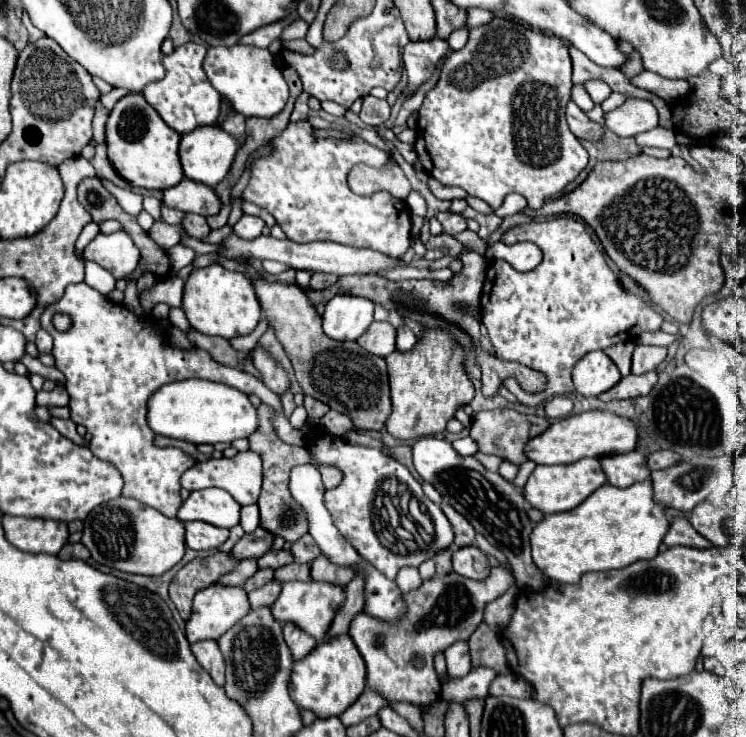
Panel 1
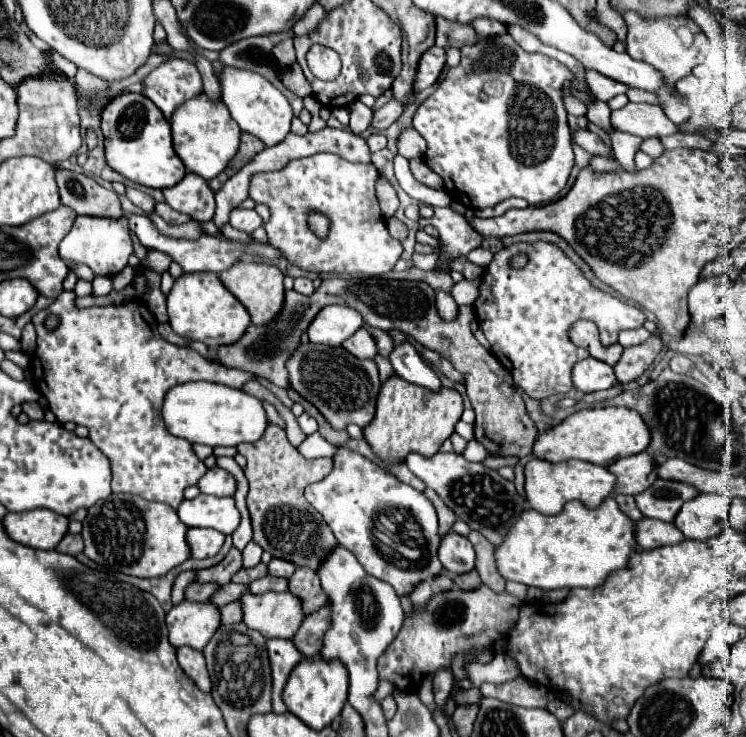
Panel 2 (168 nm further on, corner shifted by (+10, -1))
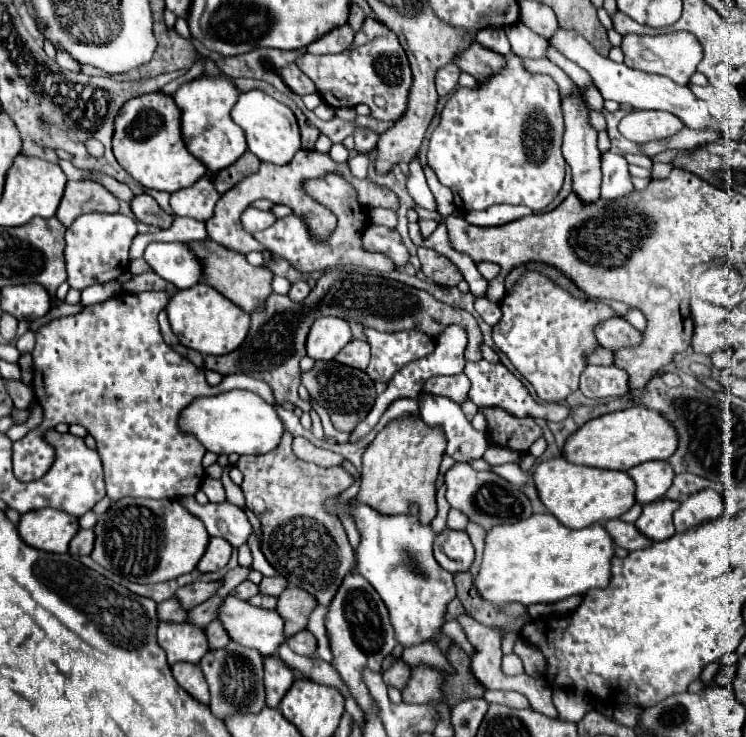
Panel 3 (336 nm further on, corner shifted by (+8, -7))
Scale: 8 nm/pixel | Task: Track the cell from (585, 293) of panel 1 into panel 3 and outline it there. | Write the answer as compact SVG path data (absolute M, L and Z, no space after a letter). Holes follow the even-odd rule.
M528 271L506 295L504 301L500 301L502 307L502 319L494 325L492 337L500 351L508 355L512 365L534 385L536 393L544 401L562 401L568 397L568 393L578 389L578 379L586 367L586 361L582 355L594 351L598 347L598 341L592 333L594 325L614 317L614 311L606 305L602 305L596 299L576 299L558 285L554 285L546 275L540 275L536 271Z

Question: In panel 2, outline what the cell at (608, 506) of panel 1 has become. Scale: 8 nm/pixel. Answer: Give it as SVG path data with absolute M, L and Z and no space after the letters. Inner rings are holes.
M606 497L598 507L590 509L580 501L570 501L564 505L562 513L558 515L540 515L534 509L528 509L522 513L522 517L516 521L512 531L506 535L504 543L496 547L496 565L504 579L518 581L528 587L540 587L540 589L560 589L560 587L598 587L604 583L606 575L610 571L624 569L630 563L630 555L636 547L636 531L634 521L620 511L614 497Z

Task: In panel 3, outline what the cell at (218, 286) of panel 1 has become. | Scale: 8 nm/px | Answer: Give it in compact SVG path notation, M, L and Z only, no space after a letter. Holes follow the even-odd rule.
M198 283L190 289L176 291L166 307L168 321L180 343L188 349L200 351L202 355L226 355L246 339L250 329L250 315L230 299L222 297L214 287Z

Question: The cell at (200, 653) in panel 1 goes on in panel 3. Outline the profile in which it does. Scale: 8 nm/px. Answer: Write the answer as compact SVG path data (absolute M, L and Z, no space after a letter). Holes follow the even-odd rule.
M178 663L178 665L172 667L172 675L174 675L176 683L178 683L188 695L192 695L196 701L208 705L210 693L208 693L206 679L202 677L202 669L198 669L198 665Z

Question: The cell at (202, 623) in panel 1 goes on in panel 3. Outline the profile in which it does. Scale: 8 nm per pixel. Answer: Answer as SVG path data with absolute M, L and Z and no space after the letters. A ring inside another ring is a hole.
M160 623L156 641L166 651L168 665L178 661L196 665L208 653L204 631L190 623Z

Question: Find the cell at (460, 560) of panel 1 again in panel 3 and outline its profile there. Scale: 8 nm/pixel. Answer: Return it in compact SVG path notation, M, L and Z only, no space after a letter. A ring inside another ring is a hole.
M446 527L434 537L434 557L450 573L468 571L474 561L474 547L468 533Z

